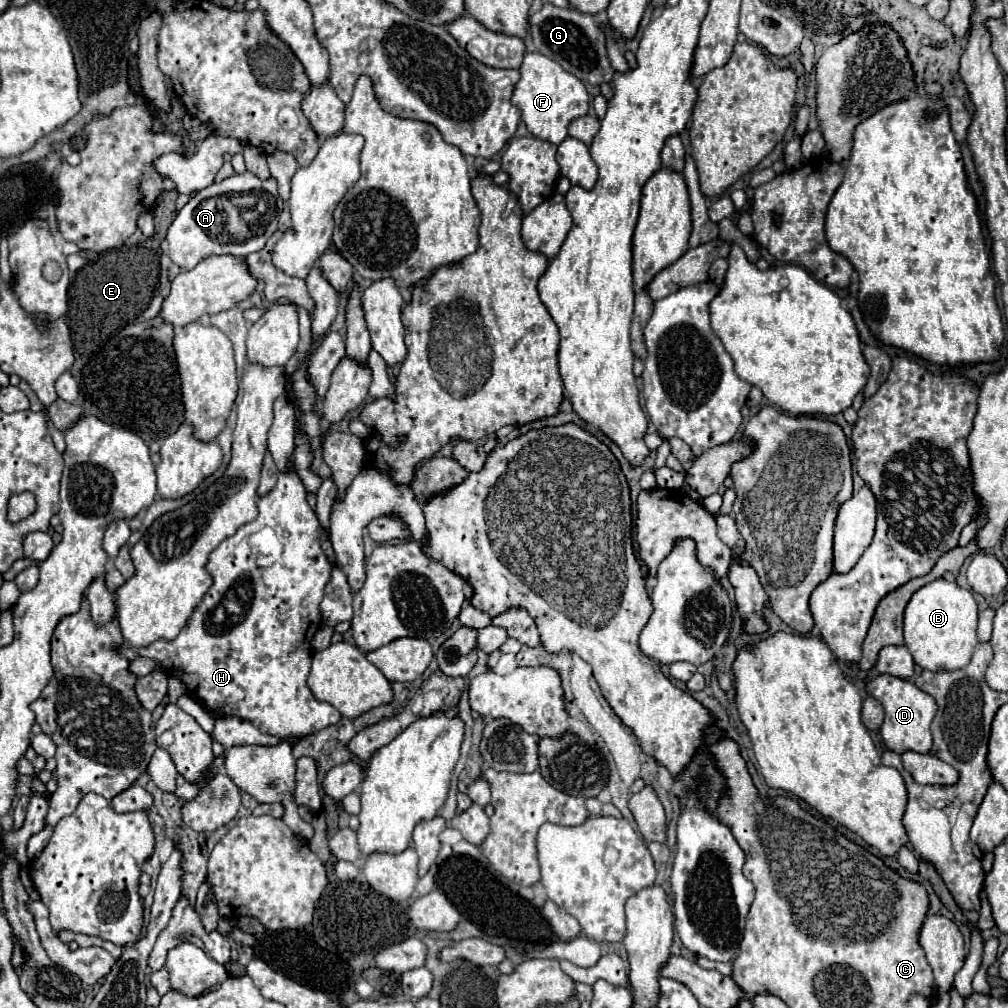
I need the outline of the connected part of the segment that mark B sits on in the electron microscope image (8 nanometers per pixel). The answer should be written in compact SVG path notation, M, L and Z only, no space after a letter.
M936 579L922 589L918 589L906 605L904 611L904 645L914 657L914 663L928 671L956 671L970 663L972 651L978 645L976 639L976 623L978 623L978 603L974 601L968 589L962 589L954 581Z

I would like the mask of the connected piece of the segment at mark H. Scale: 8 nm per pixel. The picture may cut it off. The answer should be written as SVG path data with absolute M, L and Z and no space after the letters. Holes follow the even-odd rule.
M296 471L280 473L276 487L258 497L258 517L240 525L232 537L210 553L206 569L212 575L212 587L196 605L180 635L172 641L156 641L140 649L138 655L160 661L162 669L178 677L190 697L202 701L204 709L214 717L236 715L248 719L266 735L300 739L338 723L342 715L330 703L318 701L306 683L312 663L310 641L322 621L318 605L330 579L330 563L322 551L318 527L318 517L306 501L306 491ZM218 613L226 613L226 617L218 621Z

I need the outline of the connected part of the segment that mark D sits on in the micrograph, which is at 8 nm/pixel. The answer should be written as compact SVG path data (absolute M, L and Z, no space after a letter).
M876 675L866 683L868 695L878 699L884 707L884 723L880 727L880 735L888 749L896 753L904 751L916 751L916 753L928 753L932 747L932 735L930 735L930 723L938 711L938 705L932 695L918 689L912 681L894 677L894 675Z

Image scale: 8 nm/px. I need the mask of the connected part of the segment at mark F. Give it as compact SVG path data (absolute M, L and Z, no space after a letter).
M526 53L518 71L520 81L514 85L510 101L520 109L522 121L534 137L548 139L550 143L560 145L568 137L568 123L576 119L576 115L588 113L590 95L584 83L542 53Z

